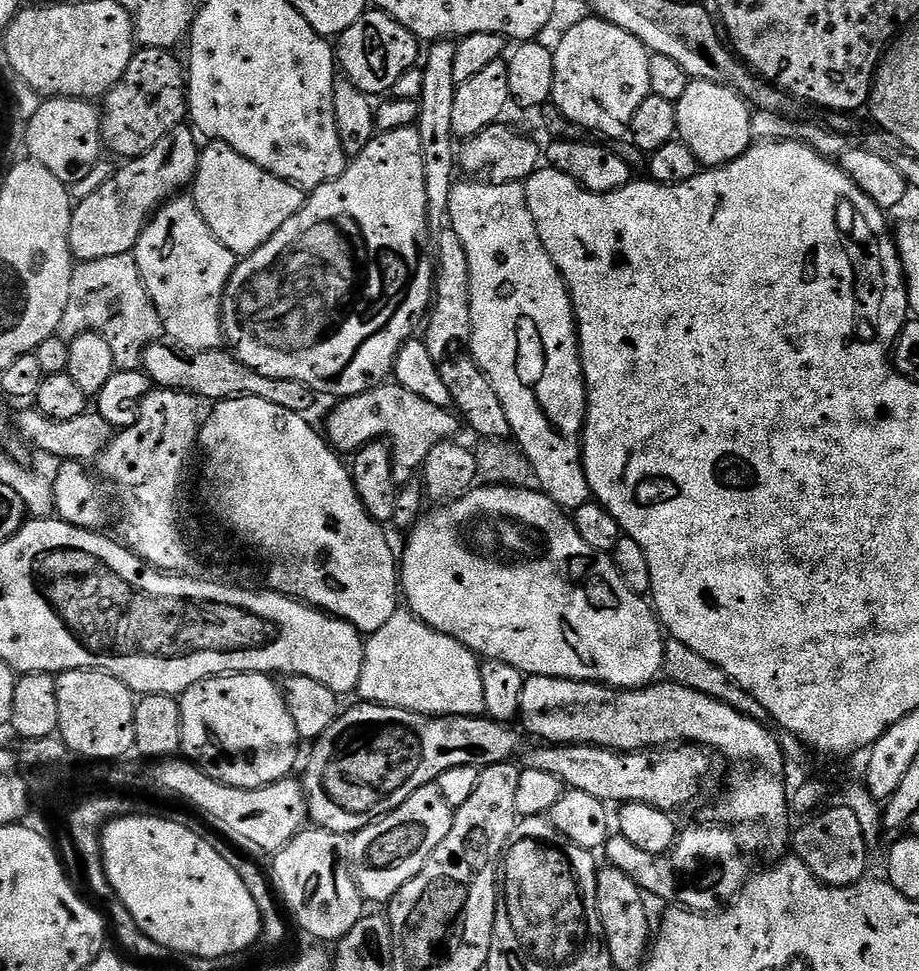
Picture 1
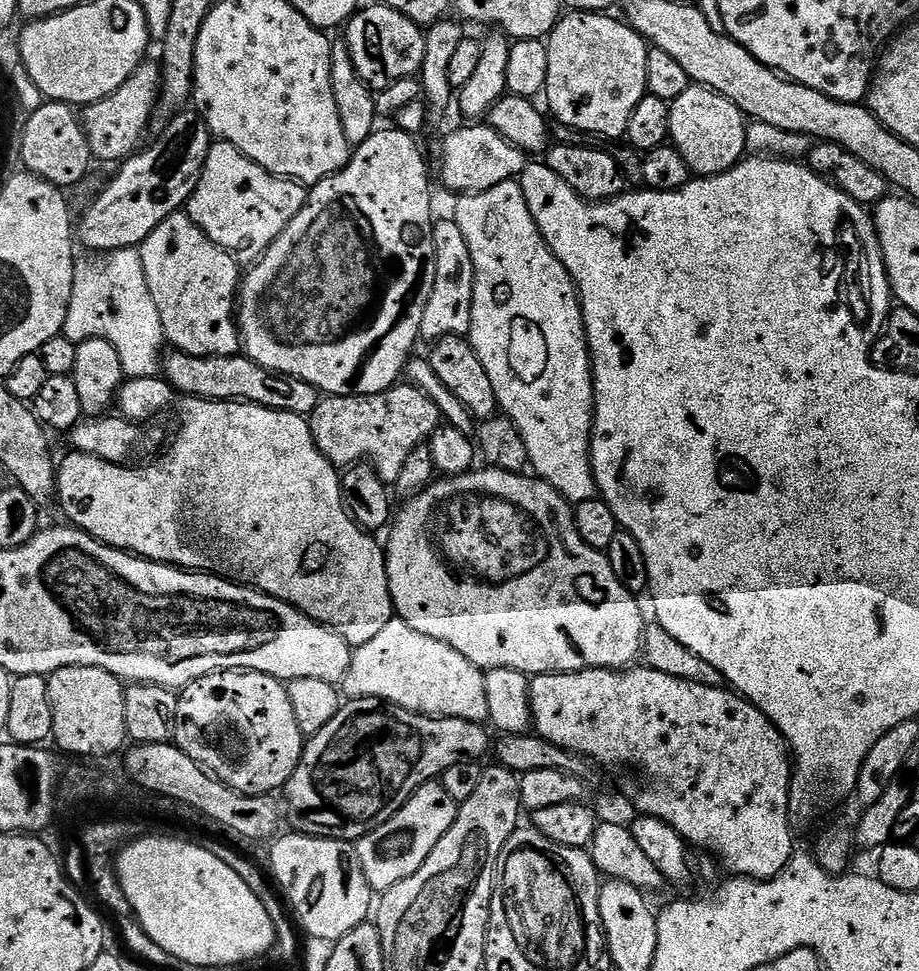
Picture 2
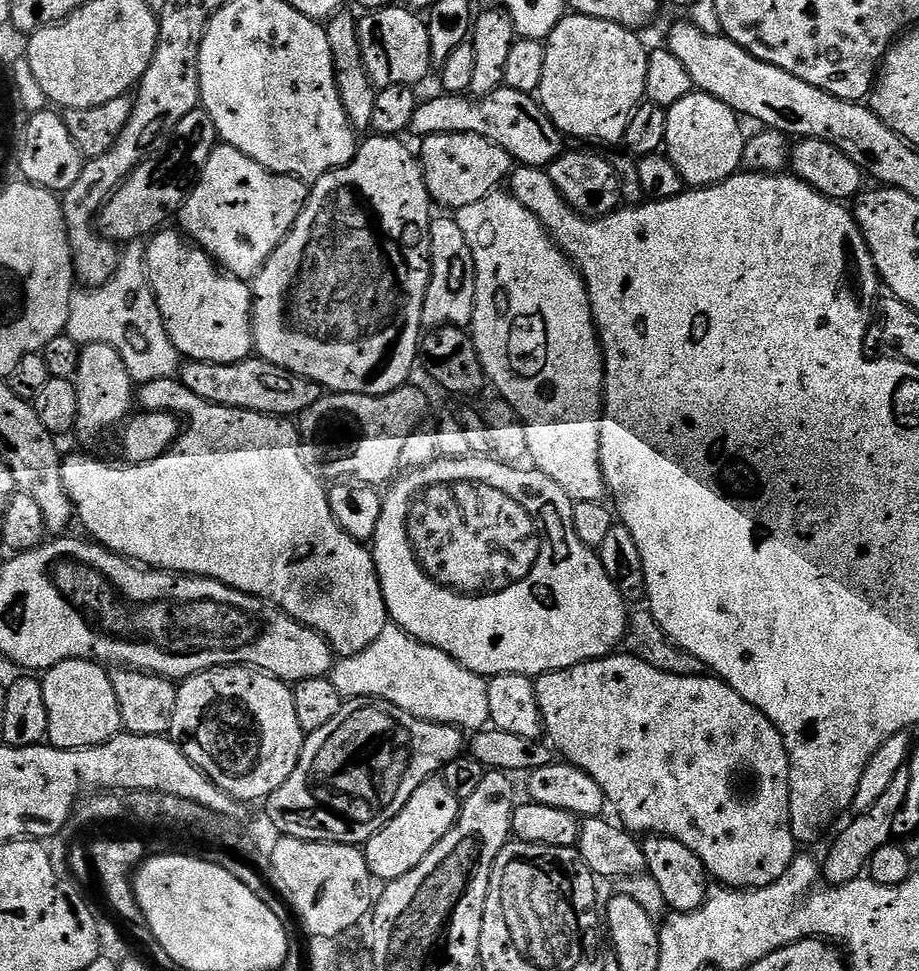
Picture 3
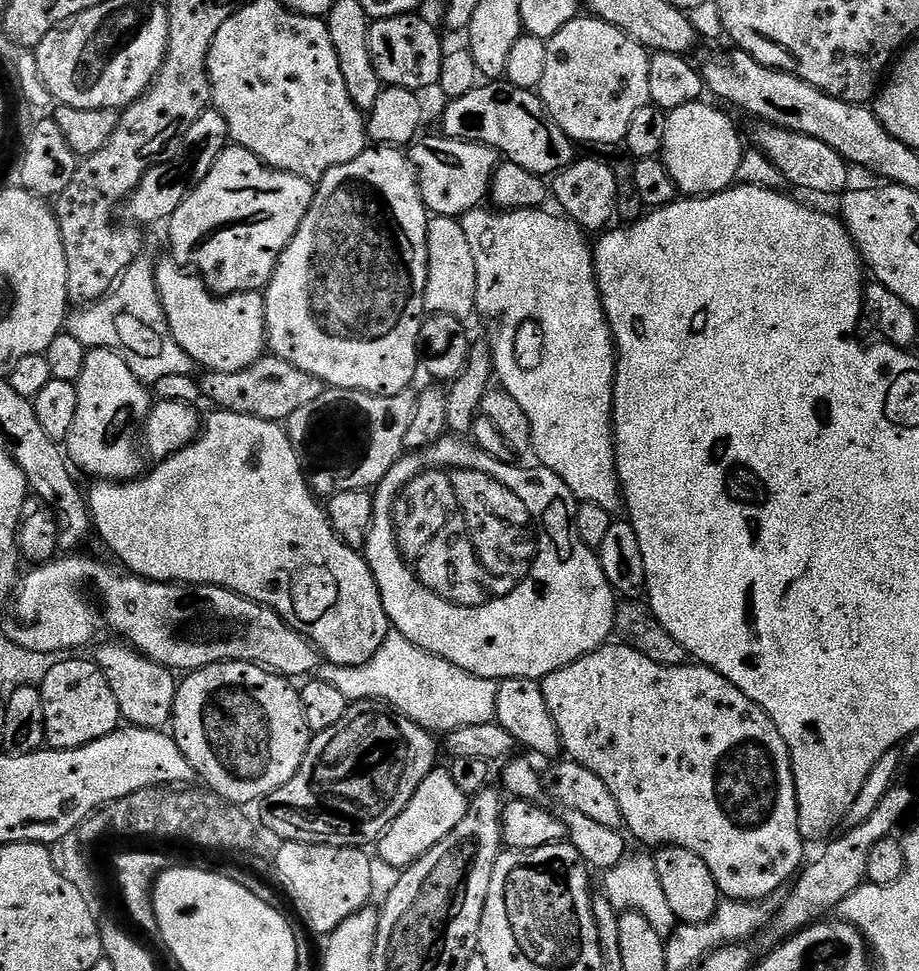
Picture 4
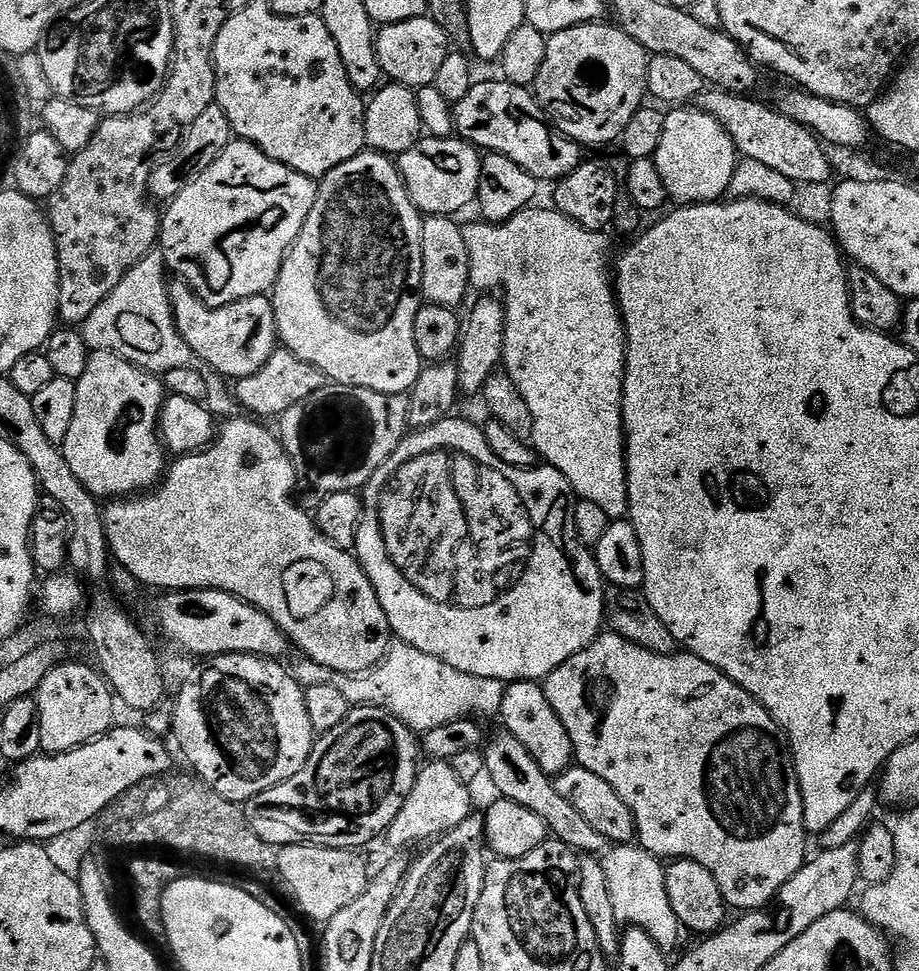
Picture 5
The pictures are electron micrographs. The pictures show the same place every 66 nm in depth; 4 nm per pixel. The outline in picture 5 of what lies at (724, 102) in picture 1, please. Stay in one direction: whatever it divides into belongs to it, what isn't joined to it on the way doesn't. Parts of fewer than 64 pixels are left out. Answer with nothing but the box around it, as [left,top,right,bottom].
[654,106,738,206]

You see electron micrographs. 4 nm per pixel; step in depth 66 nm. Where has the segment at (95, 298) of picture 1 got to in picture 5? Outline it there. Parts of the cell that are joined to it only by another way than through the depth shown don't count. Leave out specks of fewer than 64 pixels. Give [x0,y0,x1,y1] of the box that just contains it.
[82,250,206,374]

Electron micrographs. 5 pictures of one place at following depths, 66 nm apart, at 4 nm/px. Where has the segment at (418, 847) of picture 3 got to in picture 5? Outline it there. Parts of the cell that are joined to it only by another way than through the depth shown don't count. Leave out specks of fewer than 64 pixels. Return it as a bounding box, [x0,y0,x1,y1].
[386,760,473,848]

